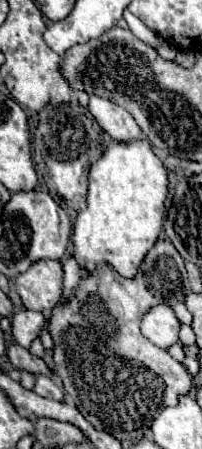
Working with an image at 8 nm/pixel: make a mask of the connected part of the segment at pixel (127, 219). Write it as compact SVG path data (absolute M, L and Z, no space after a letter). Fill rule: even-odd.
M111 141L103 157L91 165L87 209L79 211L73 225L73 257L81 271L89 275L97 263L107 263L121 277L135 277L141 261L163 231L165 197L167 169L161 157L151 151L149 141Z

